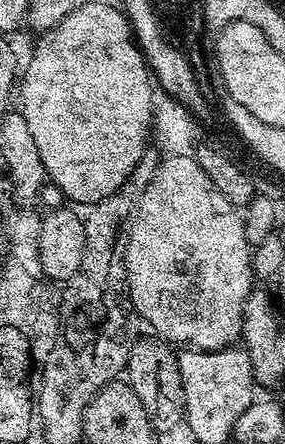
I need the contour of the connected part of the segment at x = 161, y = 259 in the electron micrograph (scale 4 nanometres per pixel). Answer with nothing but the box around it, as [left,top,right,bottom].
[125,153,255,351]

